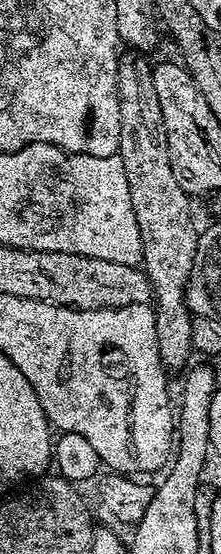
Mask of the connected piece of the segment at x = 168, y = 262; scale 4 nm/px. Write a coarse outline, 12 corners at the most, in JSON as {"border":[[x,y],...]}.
{"border":[[118,55],[120,144],[167,371],[194,350],[200,233],[152,66]]}

